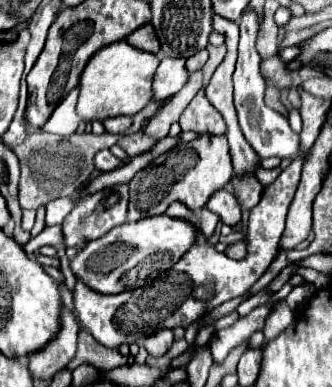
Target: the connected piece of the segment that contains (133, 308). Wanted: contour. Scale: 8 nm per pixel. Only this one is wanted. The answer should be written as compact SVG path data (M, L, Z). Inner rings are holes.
M293 159L287 169L281 171L275 183L269 185L269 221L251 221L247 237L247 257L241 261L229 259L223 252L217 251L207 243L205 235L197 235L191 249L163 275L159 275L149 285L143 285L135 291L123 291L119 295L99 295L83 283L77 281L73 291L75 309L79 313L81 325L107 349L117 349L121 345L131 345L133 339L139 341L147 335L153 335L159 329L189 327L199 321L203 313L213 311L217 305L245 295L251 285L267 271L271 259L279 253L279 239L283 235L287 209L297 191L301 179L301 159Z

